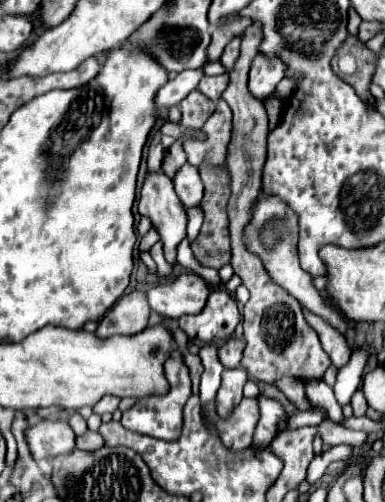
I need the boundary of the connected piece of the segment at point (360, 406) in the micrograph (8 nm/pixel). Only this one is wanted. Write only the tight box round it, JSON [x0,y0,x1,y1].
[352,388,368,416]

